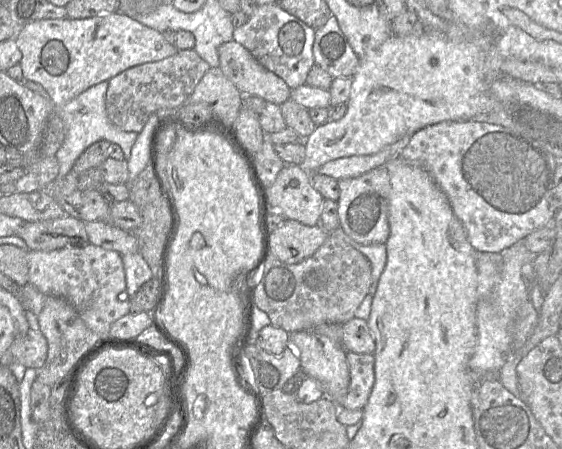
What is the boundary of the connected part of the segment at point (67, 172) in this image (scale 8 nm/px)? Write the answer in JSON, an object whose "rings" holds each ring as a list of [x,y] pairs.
{"rings":[[[103,81],[88,88],[68,103],[54,107],[54,114],[62,119],[65,126],[64,141],[55,155],[59,164],[59,173],[53,182],[38,191],[48,193],[53,198],[64,198],[77,190],[78,175],[72,172],[72,167],[79,156],[90,145],[99,140],[106,140],[111,144],[119,145],[123,151],[123,160],[129,160],[138,133],[123,131],[108,118],[105,106],[108,86],[109,82]]]}

